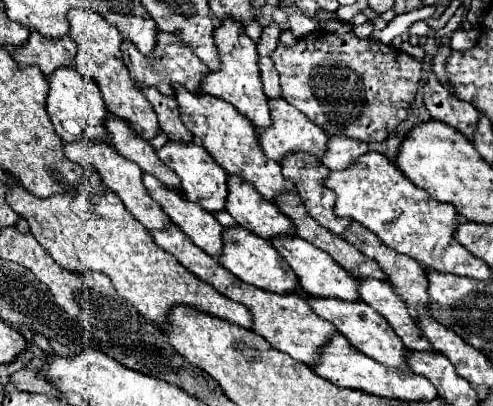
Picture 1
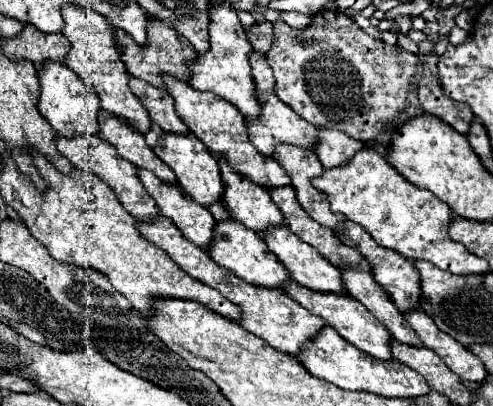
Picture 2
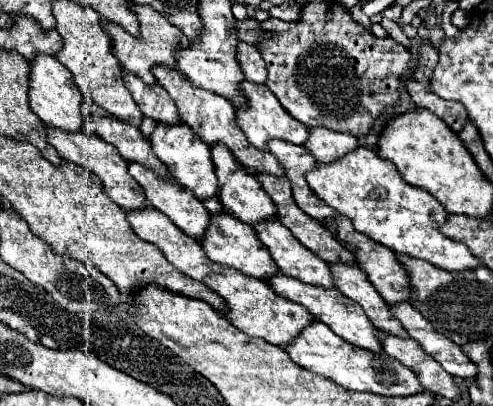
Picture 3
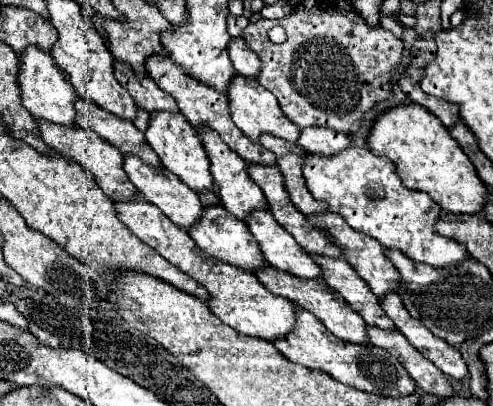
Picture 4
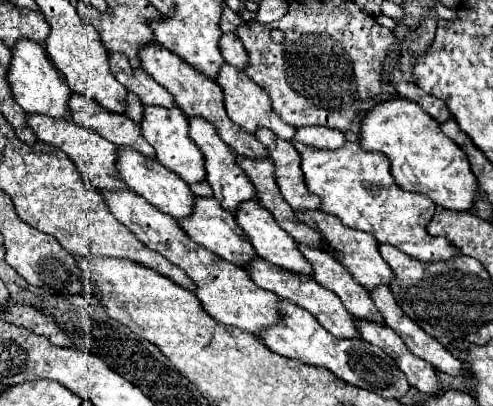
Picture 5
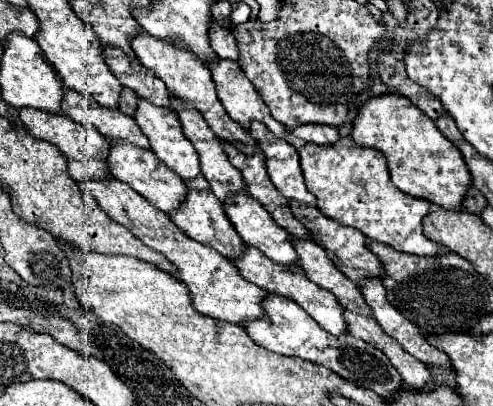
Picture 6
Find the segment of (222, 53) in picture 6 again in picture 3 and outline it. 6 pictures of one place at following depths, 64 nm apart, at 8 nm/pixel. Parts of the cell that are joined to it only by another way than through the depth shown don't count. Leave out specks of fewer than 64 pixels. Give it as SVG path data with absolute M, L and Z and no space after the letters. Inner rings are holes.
M240 42L236 48L236 54L238 54L236 60L240 60L240 68L244 72L244 78L252 80L256 84L264 84L268 78L268 72L266 72L266 64L264 64L260 52L252 44Z

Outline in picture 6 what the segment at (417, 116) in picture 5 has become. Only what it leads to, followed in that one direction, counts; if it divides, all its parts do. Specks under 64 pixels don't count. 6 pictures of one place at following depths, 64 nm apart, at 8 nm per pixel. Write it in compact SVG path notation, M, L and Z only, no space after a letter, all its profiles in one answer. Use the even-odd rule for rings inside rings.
M388 92L366 100L352 122L352 140L384 154L392 182L408 196L428 200L444 210L462 208L464 192L472 186L470 172L460 150L440 134L434 120L416 108L406 96Z

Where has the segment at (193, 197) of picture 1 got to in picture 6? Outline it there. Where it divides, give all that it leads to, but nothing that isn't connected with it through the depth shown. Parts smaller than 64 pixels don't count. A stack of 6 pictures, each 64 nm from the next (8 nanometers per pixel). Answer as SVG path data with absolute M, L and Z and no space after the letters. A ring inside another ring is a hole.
M138 100L136 112L134 112L134 120L138 122L138 126L142 128L142 132L146 134L146 138L150 140L150 150L170 168L174 170L180 178L196 178L200 174L200 162L198 162L198 154L192 146L192 142L182 134L178 116L174 110L164 108L164 106L156 106L148 100Z

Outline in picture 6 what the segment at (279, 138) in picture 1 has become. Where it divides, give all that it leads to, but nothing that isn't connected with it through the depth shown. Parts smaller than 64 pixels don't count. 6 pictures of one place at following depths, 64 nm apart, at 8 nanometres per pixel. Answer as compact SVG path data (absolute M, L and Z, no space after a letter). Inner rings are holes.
M216 58L208 68L212 72L218 98L232 120L242 124L244 128L248 128L252 120L258 120L264 126L268 126L268 130L276 136L286 136L286 128L270 116L268 106L262 102L262 98L258 96L258 92L248 82L248 78L236 62Z

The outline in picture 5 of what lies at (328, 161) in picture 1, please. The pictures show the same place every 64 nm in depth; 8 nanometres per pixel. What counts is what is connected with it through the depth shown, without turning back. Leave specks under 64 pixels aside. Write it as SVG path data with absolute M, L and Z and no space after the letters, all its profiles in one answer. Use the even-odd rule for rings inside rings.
M296 128L296 142L316 146L316 148L340 148L340 144L346 142L342 132L336 132L334 128Z

